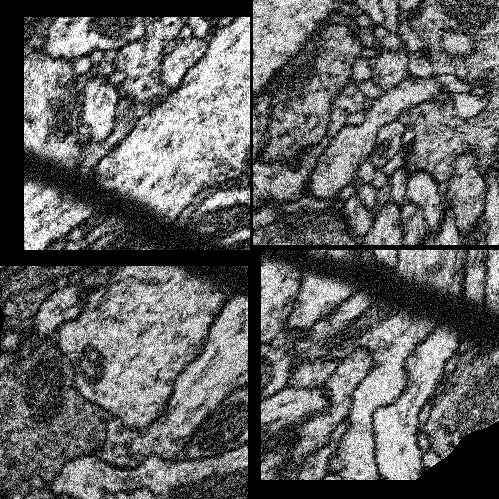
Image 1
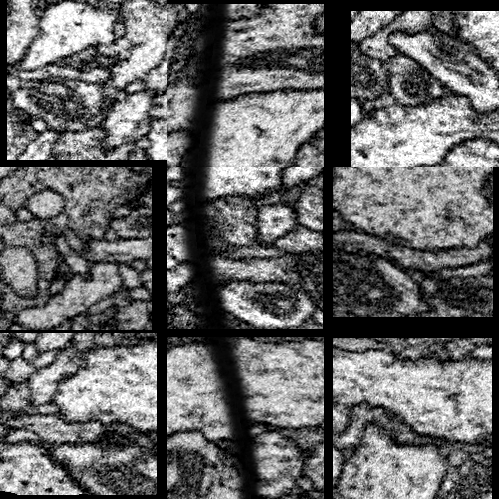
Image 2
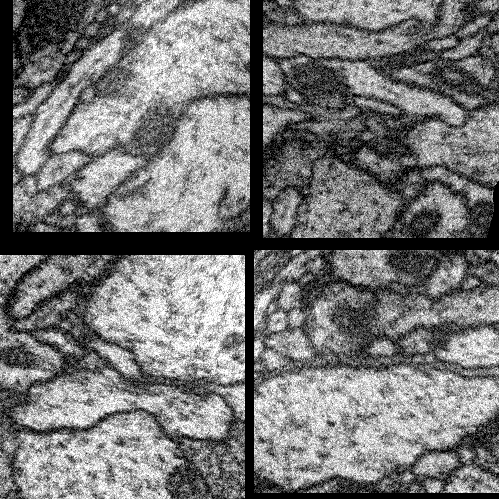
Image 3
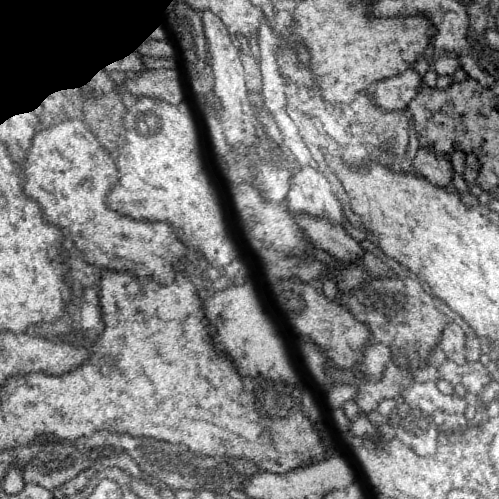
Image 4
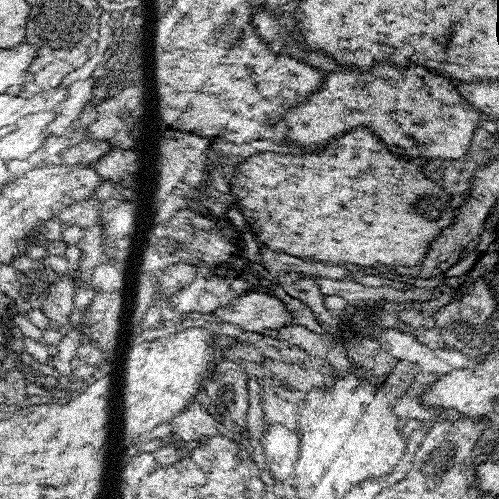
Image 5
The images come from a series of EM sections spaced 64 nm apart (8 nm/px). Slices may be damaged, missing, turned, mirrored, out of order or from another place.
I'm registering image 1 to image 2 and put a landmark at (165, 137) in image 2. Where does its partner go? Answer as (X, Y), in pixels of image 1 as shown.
(429, 213)

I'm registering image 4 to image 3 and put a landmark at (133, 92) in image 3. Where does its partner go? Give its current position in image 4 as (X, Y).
(266, 437)

